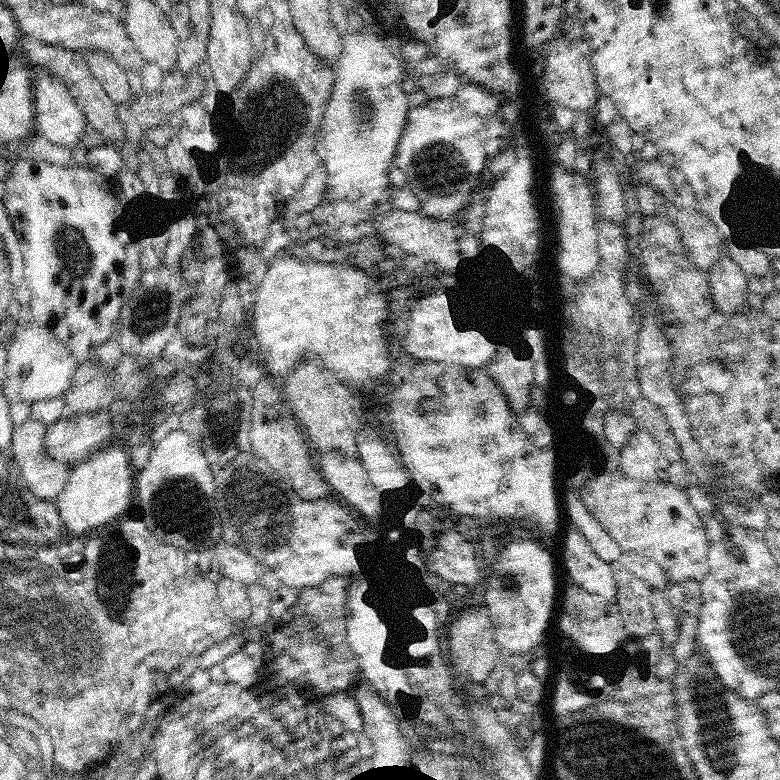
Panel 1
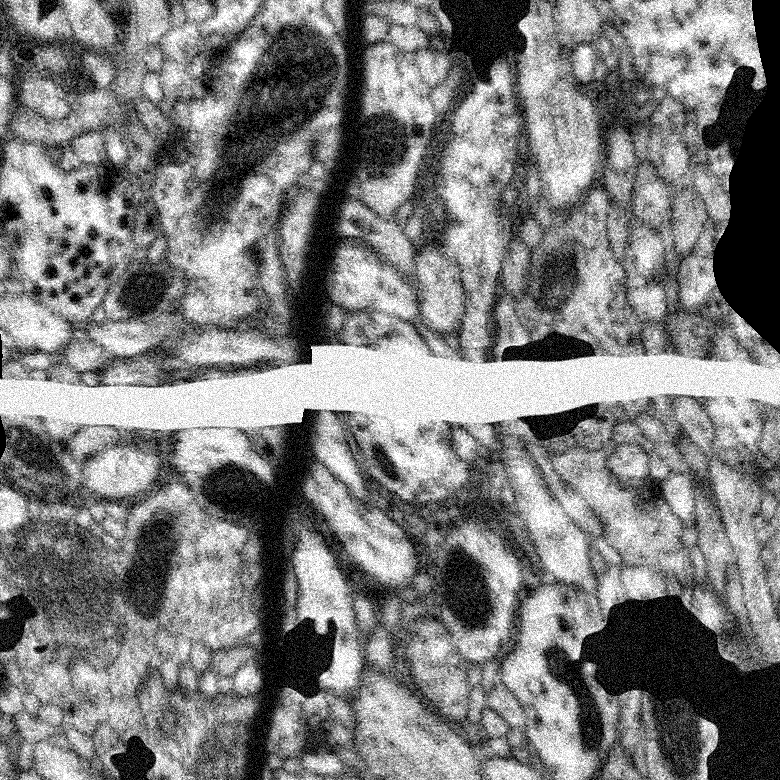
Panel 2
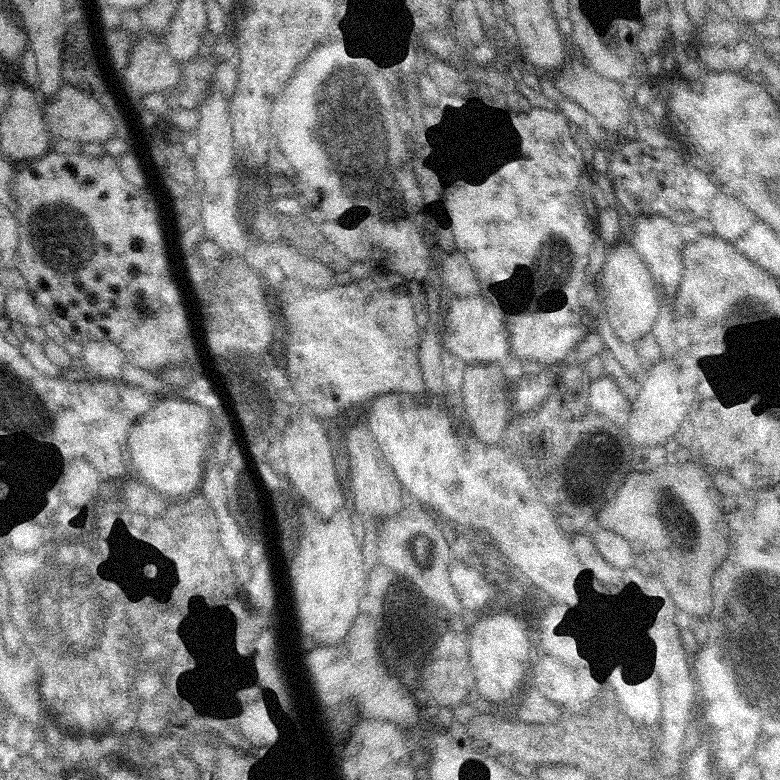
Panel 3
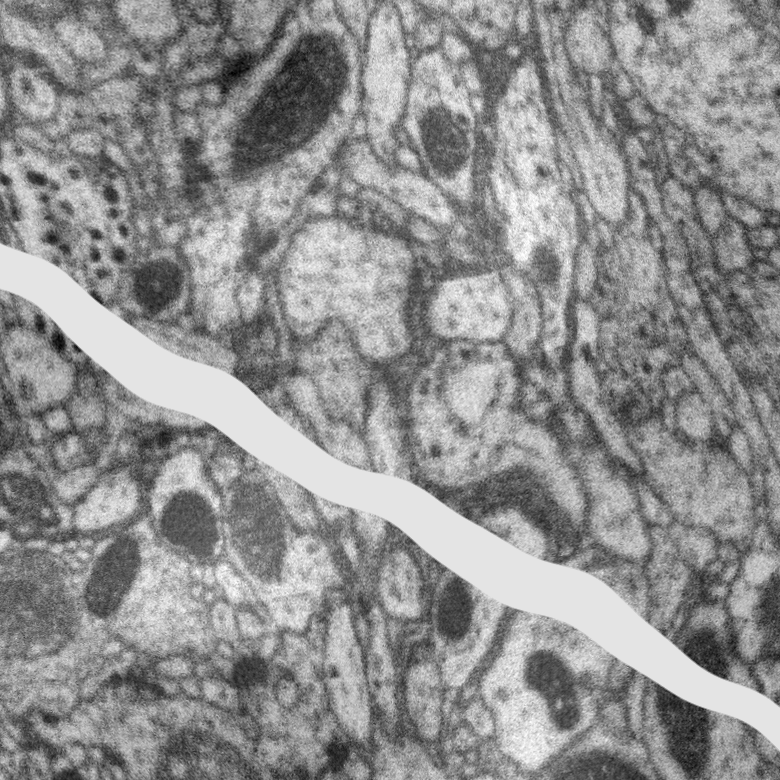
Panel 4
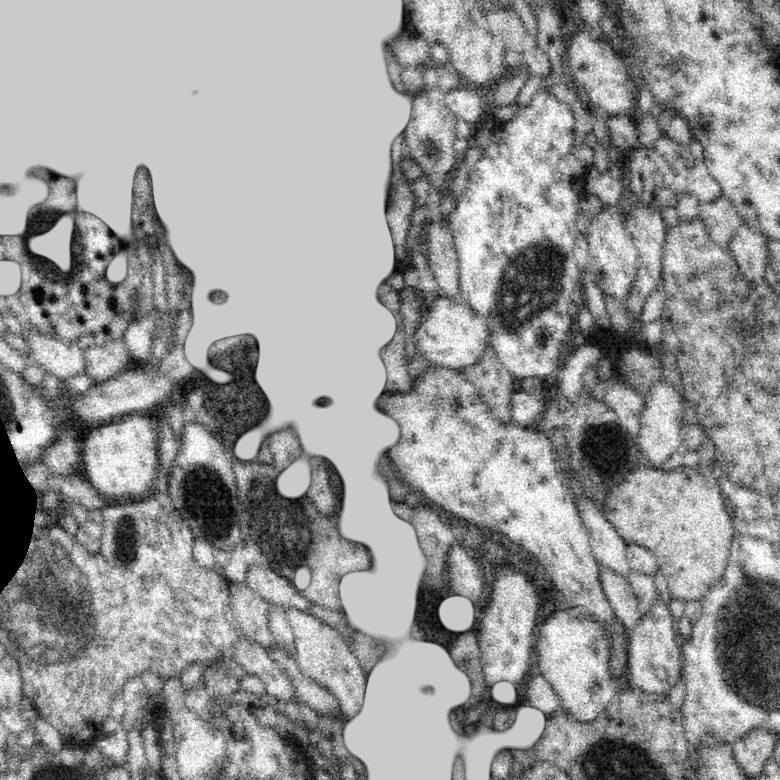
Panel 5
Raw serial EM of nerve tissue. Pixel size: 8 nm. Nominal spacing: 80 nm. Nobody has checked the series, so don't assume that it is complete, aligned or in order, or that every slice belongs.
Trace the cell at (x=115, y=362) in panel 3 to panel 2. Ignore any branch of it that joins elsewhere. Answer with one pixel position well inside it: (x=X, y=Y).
(x=39, y=333)

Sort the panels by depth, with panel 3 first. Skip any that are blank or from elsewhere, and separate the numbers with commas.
3, 5, 1, 4, 2

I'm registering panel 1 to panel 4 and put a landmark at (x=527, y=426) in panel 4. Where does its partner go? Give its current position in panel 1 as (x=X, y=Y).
(x=527, y=458)

